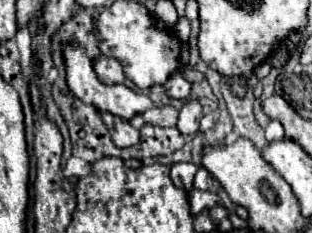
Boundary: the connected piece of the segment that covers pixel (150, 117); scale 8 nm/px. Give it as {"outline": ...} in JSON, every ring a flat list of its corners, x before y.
{"outline":[[164,105,164,107,152,107,152,109,148,109,142,117,144,117,144,123,150,123,150,125,176,127,178,111,172,105]]}

